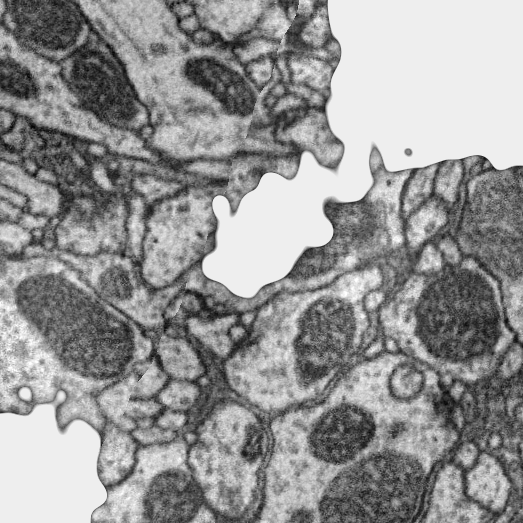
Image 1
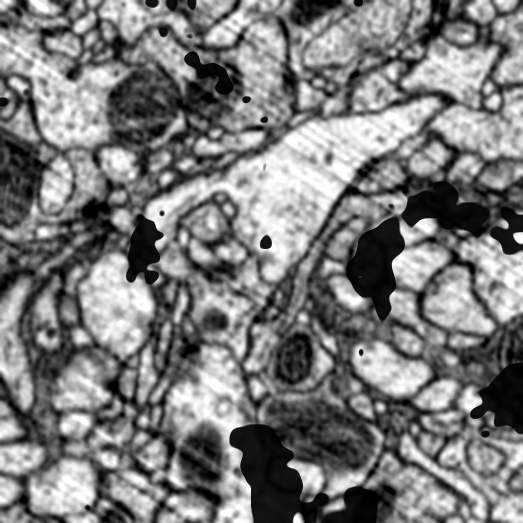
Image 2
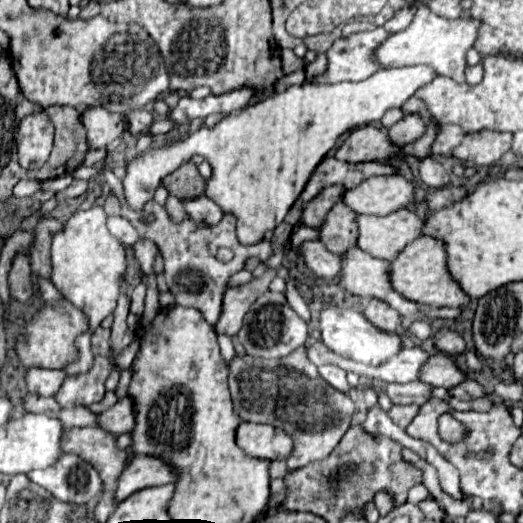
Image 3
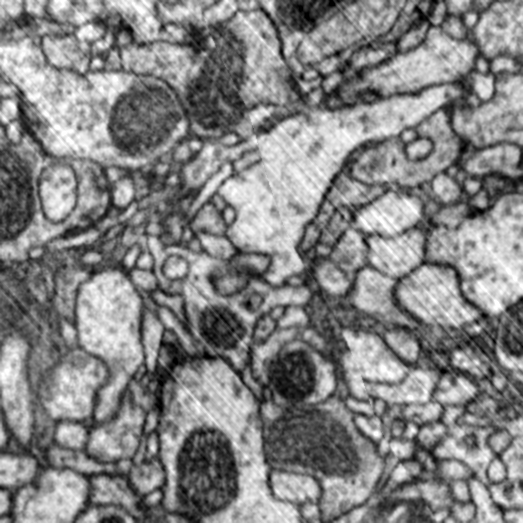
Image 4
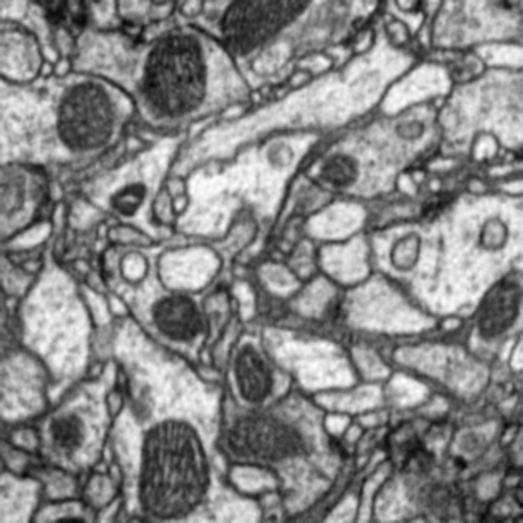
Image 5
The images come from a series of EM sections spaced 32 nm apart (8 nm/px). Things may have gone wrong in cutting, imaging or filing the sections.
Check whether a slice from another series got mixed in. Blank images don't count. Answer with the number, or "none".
1

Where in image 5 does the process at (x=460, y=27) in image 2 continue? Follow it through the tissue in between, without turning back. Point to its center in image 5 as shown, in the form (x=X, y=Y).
(x=397, y=32)

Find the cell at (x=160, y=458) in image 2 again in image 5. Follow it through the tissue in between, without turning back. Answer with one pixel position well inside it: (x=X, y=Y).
(x=99, y=493)

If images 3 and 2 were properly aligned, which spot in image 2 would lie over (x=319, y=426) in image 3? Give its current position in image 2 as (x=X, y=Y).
(x=350, y=459)

